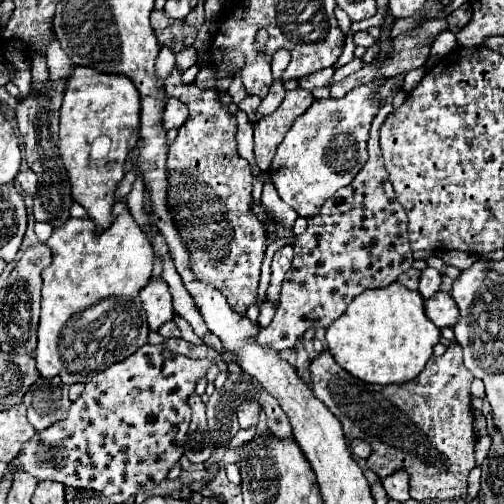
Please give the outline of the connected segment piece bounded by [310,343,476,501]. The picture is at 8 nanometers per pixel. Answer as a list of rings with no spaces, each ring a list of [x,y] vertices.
[[[456,343],[448,345],[442,357],[432,357],[416,379],[402,385],[364,383],[352,377],[348,371],[344,371],[328,351],[322,351],[316,359],[312,359],[310,375],[312,375],[314,397],[320,399],[332,411],[334,417],[338,417],[338,421],[344,427],[344,435],[358,437],[370,443],[372,455],[368,457],[368,467],[380,479],[404,469],[410,475],[410,495],[416,501],[424,499],[456,501],[468,497],[468,473],[476,465],[474,463],[476,435],[472,427],[474,415],[470,411],[470,397],[472,397],[470,383],[474,381],[474,377],[464,367],[460,345]]]

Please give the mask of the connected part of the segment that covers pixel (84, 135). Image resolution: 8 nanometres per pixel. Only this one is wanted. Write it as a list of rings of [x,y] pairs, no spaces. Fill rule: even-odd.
[[[74,67],[60,107],[60,157],[70,177],[72,197],[86,207],[100,229],[112,223],[114,191],[130,169],[130,151],[140,131],[140,93],[124,75],[100,73],[92,67]]]

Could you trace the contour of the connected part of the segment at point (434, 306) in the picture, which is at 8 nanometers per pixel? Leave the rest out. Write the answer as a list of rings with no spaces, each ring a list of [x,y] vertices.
[[[436,293],[432,299],[428,299],[426,303],[426,315],[432,319],[432,323],[436,323],[440,329],[442,327],[454,327],[456,325],[456,317],[460,317],[456,303],[452,301],[452,297],[448,293]]]

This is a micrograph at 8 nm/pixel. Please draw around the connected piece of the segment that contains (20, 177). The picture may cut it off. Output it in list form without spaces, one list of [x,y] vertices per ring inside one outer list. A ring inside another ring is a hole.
[[[28,169],[28,171],[20,171],[20,173],[16,175],[16,181],[20,183],[20,187],[22,187],[24,195],[30,195],[30,197],[34,197],[34,195],[36,195],[38,181],[36,181],[36,175],[34,175],[30,169]]]

